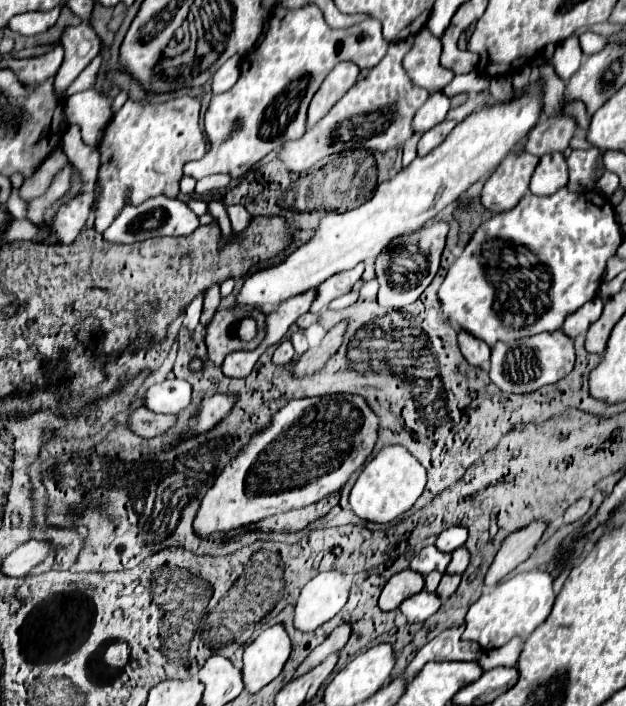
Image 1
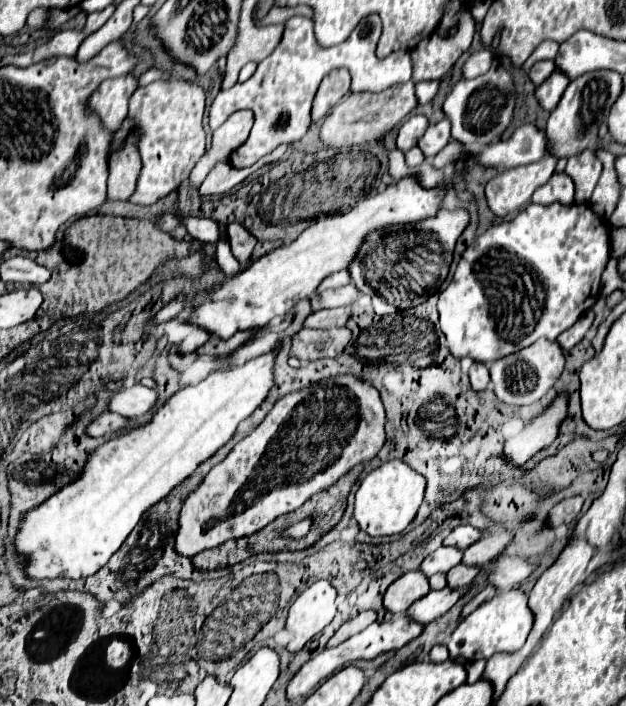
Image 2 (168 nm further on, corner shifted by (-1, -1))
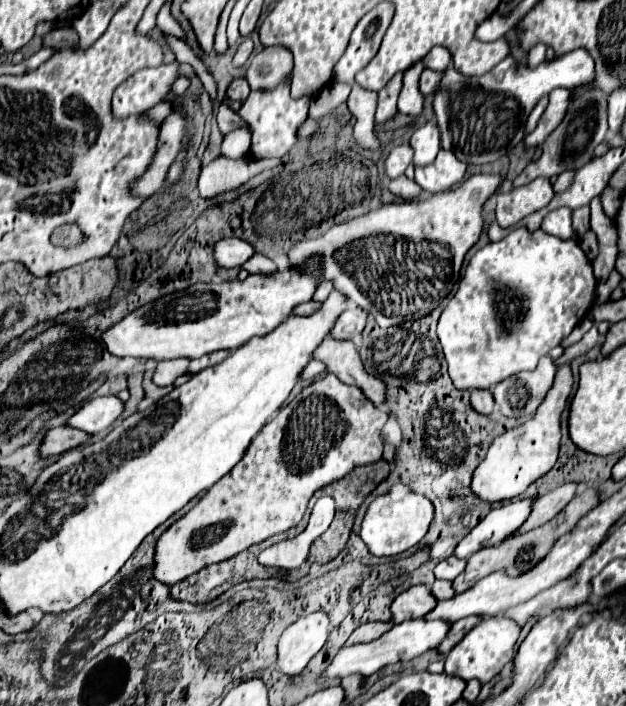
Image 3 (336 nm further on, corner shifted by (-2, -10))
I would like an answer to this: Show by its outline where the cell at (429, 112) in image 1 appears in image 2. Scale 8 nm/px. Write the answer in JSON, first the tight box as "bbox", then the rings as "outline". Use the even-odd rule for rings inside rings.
{"bbox":[397,115,429,151],"outline":[[[413,115],[409,117],[401,129],[399,129],[399,135],[397,135],[397,147],[401,151],[409,151],[411,147],[417,145],[419,137],[425,133],[425,129],[429,127],[429,119],[425,115]]]}

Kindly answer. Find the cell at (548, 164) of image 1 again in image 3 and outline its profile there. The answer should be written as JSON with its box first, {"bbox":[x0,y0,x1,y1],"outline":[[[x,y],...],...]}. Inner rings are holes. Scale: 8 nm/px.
{"bbox":[542,208,574,240],"outline":[[[558,208],[556,212],[550,212],[544,222],[542,222],[542,230],[550,236],[556,236],[560,240],[570,240],[574,238],[574,230],[572,230],[572,210],[568,208]]]}

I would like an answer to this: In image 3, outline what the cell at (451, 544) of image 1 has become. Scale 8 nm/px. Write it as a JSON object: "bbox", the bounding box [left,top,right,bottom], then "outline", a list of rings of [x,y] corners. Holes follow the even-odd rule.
{"bbox":[454,498,534,558],"outline":[[[524,498],[490,510],[488,516],[478,526],[474,526],[470,534],[456,546],[454,554],[458,558],[468,558],[482,548],[502,542],[504,536],[518,530],[526,522],[532,510],[532,502],[534,498]]]}

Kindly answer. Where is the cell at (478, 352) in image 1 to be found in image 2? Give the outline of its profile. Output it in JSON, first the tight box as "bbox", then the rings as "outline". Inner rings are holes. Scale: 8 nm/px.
{"bbox":[469,361,489,391],"outline":[[[473,361],[471,369],[469,369],[469,377],[471,377],[471,387],[475,391],[483,391],[489,387],[489,369],[485,363]]]}

